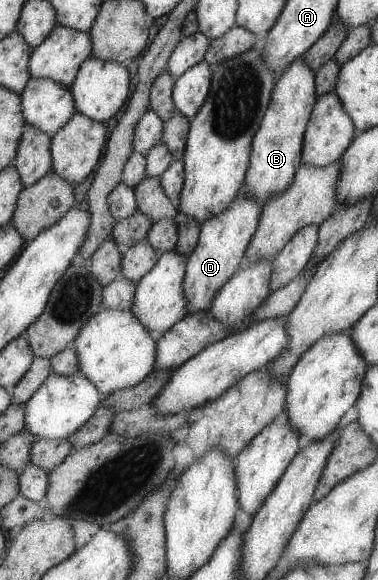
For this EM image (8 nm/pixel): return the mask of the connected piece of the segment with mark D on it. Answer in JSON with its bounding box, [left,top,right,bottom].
[184,190,262,314]

